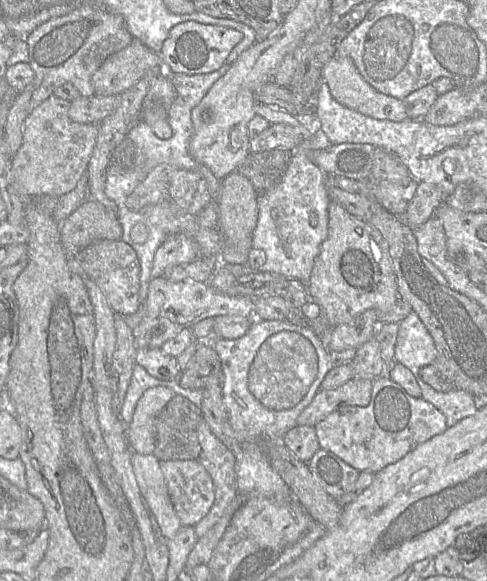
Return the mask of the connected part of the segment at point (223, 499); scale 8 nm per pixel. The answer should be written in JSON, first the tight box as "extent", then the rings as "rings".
{"extent":[194,419,237,539],"rings":[[[203,419],[198,425],[197,434],[201,446],[197,460],[211,476],[215,490],[214,503],[208,514],[194,526],[199,539],[220,520],[237,494],[237,477],[234,453],[212,433]]]}

